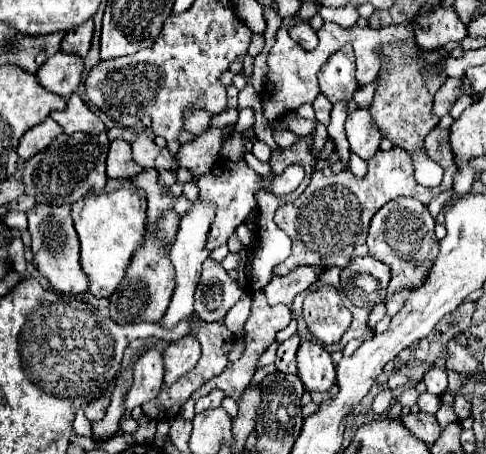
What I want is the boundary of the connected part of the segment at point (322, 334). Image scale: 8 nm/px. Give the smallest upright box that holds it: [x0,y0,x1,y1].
[302,285,352,345]

